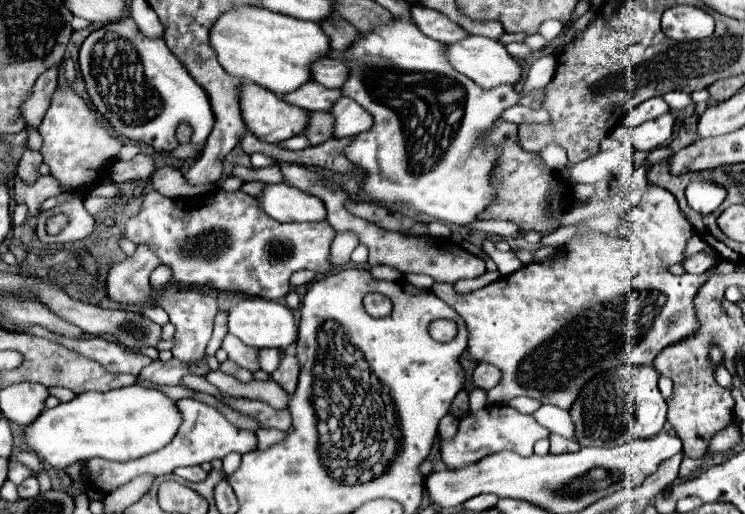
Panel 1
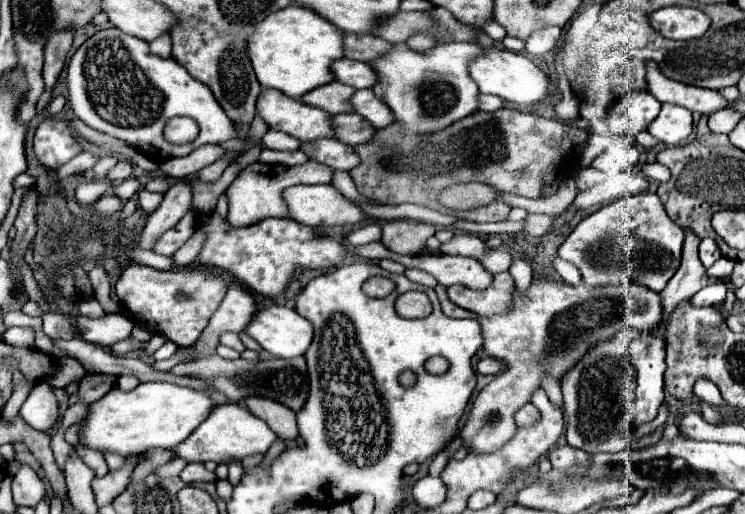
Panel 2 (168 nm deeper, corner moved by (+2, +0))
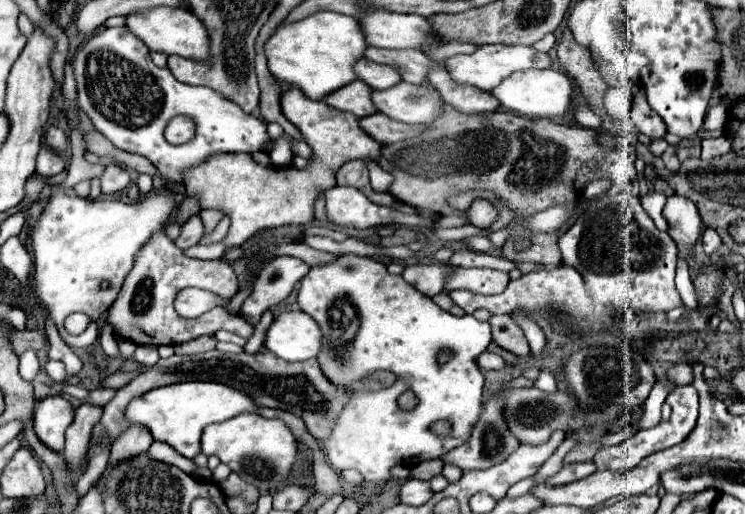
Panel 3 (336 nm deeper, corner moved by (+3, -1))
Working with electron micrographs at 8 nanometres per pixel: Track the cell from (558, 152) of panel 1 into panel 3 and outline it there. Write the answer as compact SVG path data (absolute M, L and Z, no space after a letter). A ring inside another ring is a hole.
M431 68L427 78L441 92L443 100L461 112L475 114L475 112L493 112L499 108L499 102L497 98L493 98L493 94L479 88L457 86L449 82L449 76L445 74L443 68Z

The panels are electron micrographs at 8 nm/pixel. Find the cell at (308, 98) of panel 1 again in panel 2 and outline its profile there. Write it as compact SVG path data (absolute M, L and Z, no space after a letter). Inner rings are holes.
M332 81L328 85L322 85L322 87L306 93L302 97L302 101L328 111L330 115L338 115L338 113L354 111L354 109L350 109L350 97L354 93L356 93L354 87L342 85L340 81Z

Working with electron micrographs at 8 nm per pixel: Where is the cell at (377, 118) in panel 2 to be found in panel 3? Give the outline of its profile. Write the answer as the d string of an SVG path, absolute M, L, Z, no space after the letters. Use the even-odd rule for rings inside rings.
M399 82L385 90L375 90L371 100L377 112L405 124L427 124L437 118L443 106L443 100L435 90L413 86L409 82ZM413 94L419 94L417 102L409 102L409 96Z

